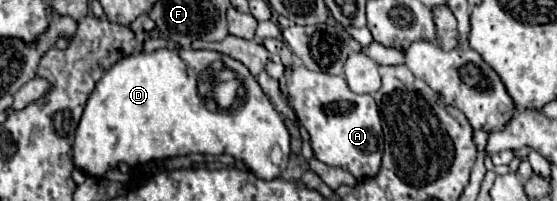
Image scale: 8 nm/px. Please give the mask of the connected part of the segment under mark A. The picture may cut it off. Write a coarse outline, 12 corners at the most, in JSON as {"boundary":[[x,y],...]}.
{"boundary":[[284,68],[314,158],[376,176],[380,112],[342,76]]}

